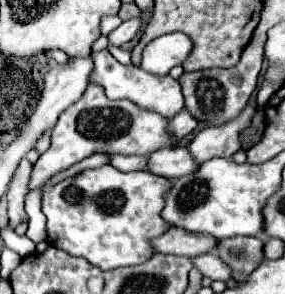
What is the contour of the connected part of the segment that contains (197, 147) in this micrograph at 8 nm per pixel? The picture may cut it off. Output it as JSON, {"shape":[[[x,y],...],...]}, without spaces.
{"shape":[[[253,101],[246,106],[236,120],[226,122],[224,126],[212,126],[198,132],[188,146],[196,162],[200,164],[210,158],[230,158],[234,152],[238,152],[240,150],[238,134],[244,126],[248,126],[248,120],[253,116],[256,106],[257,102]]]}

